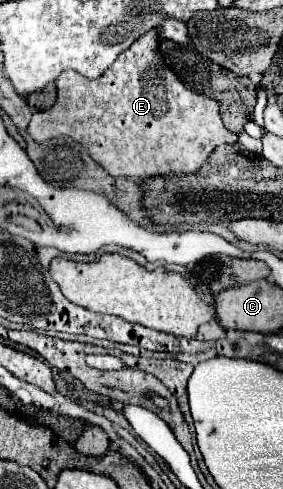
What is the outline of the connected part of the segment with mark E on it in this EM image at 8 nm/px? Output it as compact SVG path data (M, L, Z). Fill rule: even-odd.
M156 28L150 30L148 34L138 38L128 50L124 50L98 80L88 80L74 70L62 72L56 80L54 106L32 116L28 134L36 142L46 142L54 136L70 136L80 142L88 150L88 154L112 176L152 178L198 172L216 146L236 144L238 136L222 124L218 104L186 88L178 74L164 62L160 42L160 32Z

